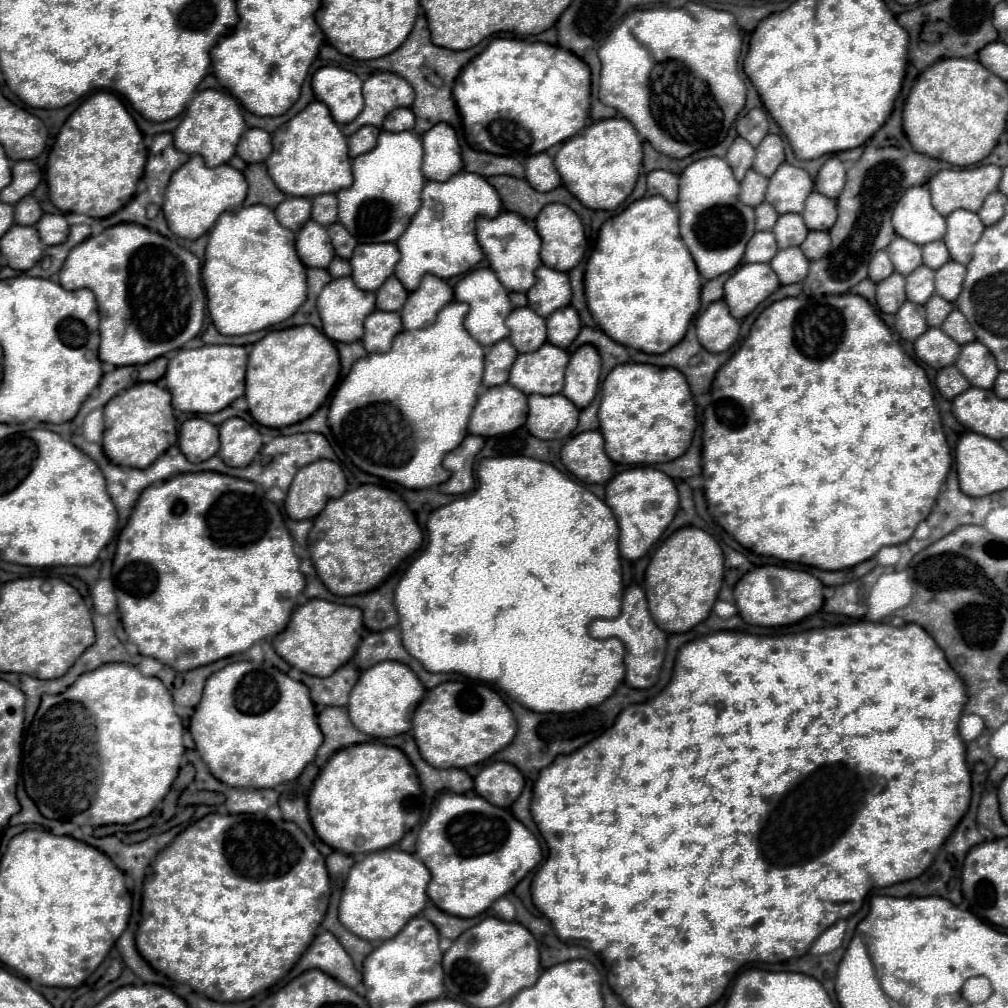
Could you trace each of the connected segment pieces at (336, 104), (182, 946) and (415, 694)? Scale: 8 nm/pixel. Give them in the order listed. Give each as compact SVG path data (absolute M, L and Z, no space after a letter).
M321 67L311 81L317 101L325 103L335 123L351 123L363 111L363 81L341 67Z
M209 813L195 825L181 831L171 845L167 845L153 861L145 885L143 885L143 898L141 901L141 923L137 929L137 949L145 957L145 960L155 971L167 975L173 981L187 983L195 993L203 993L205 997L221 1003L233 1003L233 1001L245 1001L253 995L269 989L279 979L283 979L295 961L301 957L301 953L307 949L307 945L313 941L317 927L323 921L323 915L327 911L327 903L331 895L329 875L325 867L323 855L315 849L315 845L307 839L307 835L289 821L269 821L259 815L221 815L221 813Z
M381 661L379 665L373 665L371 669L361 673L357 685L351 691L347 711L349 711L351 723L359 731L371 737L387 739L387 737L407 733L411 729L413 711L424 694L425 689L421 681L415 677L415 673L411 673L411 669L407 669L407 665L397 661Z

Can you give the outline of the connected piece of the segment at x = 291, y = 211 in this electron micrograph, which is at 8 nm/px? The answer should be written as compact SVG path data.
M287 197L283 203L275 207L275 215L279 223L291 231L299 231L311 215L311 199L307 197Z

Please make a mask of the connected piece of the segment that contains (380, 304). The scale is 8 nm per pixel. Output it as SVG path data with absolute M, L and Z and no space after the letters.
M389 277L377 291L377 309L399 311L407 299L407 291L397 277Z

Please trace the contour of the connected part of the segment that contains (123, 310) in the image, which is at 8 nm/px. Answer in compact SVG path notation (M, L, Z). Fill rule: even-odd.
M119 223L115 227L105 229L99 235L89 237L87 241L83 241L83 245L77 245L69 253L63 269L59 271L59 285L63 289L87 287L95 293L101 315L99 359L105 363L113 363L117 367L143 365L169 351L181 349L203 327L205 293L201 289L201 261L175 241L169 241L159 233L135 223Z

